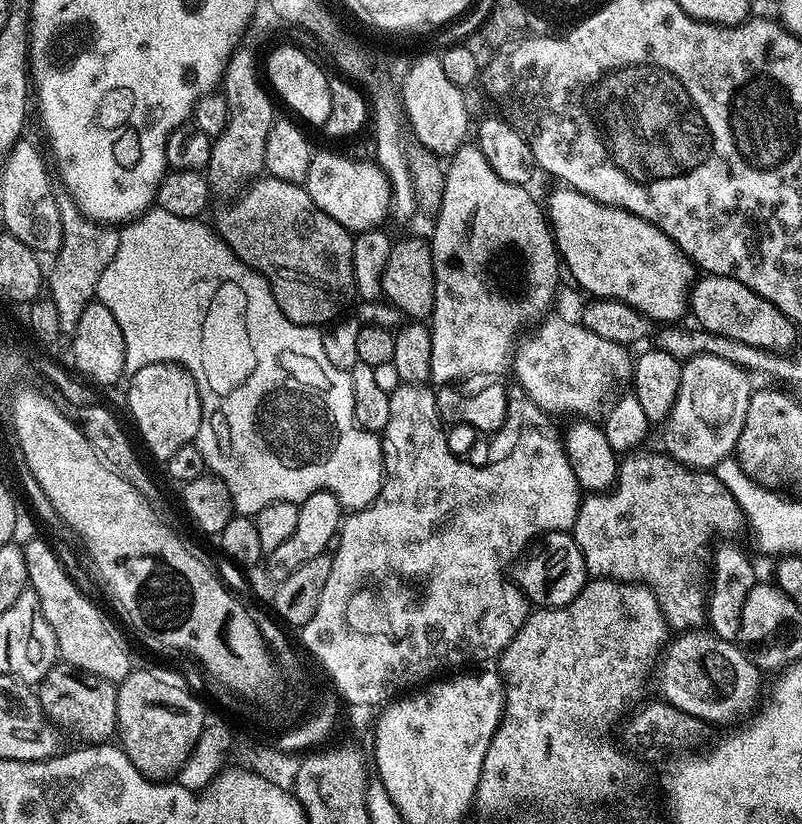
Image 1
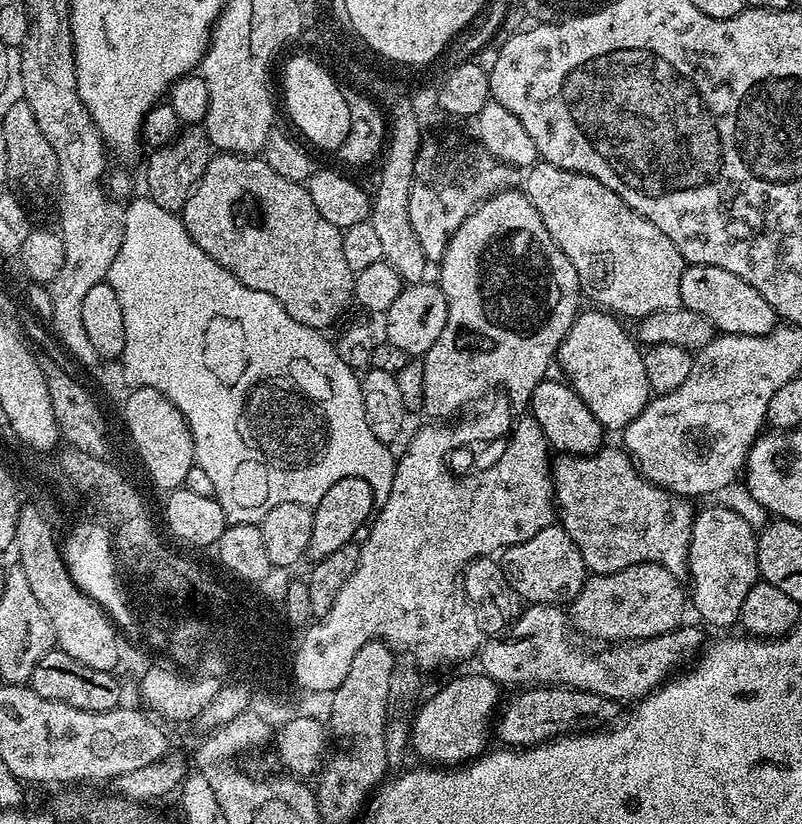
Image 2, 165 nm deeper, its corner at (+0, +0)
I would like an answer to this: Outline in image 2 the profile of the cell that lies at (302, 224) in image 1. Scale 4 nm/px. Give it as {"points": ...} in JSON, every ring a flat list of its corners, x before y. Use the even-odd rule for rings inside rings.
{"points":[[213,155,206,166,206,174,186,202,182,219,190,238,194,238,197,246,210,254,214,262,230,270,230,274,234,274,238,282,250,286,250,290,270,294,294,322,328,330,348,307,353,307,356,281,342,250,343,231,318,214,318,206,314,206,304,184,295,184,282,178,282,174,274,174,262,158]]}

